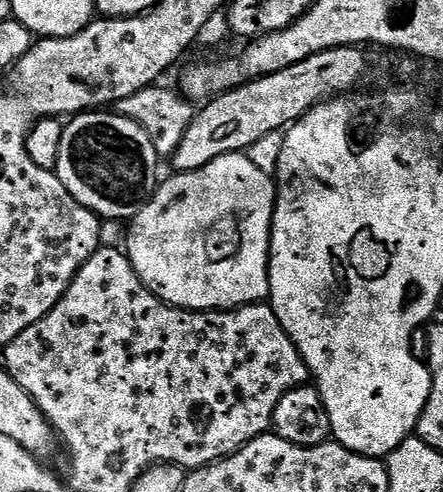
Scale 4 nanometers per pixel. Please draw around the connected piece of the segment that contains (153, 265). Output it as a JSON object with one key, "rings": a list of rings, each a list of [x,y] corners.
{"rings":[[[245,153],[225,154],[212,160],[204,168],[171,173],[171,178],[161,183],[142,211],[132,220],[124,239],[124,250],[134,265],[140,280],[156,297],[168,306],[184,310],[237,310],[239,306],[262,304],[270,297],[270,229],[274,223],[274,203],[276,201],[276,182],[271,175],[265,174]]]}

